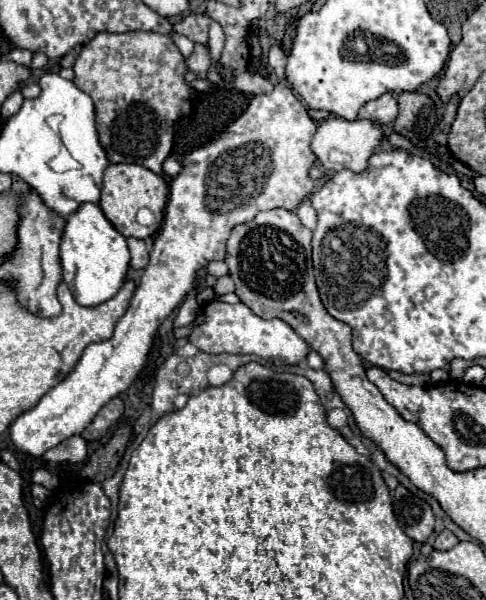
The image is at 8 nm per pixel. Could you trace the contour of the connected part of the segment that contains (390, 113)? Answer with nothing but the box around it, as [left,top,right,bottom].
[358,93,398,125]

